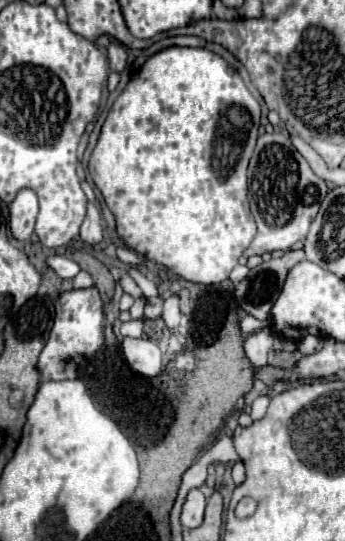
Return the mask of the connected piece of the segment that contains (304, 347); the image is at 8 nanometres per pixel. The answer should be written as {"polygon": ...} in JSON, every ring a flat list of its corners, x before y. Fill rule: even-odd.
{"polygon":[[306,335,300,343,298,343,298,351,302,355,310,355,310,353,316,353,322,349,322,339,316,337,316,335]]}

